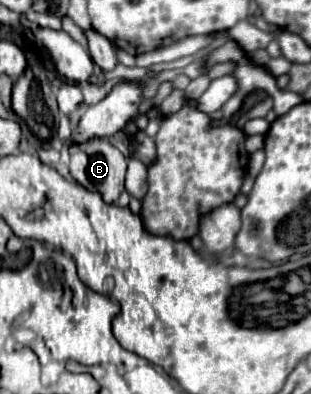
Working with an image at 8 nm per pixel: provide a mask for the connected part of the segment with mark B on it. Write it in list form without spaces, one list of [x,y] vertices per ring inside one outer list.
[[[91,139],[87,143],[73,143],[69,145],[69,169],[73,179],[83,185],[87,191],[95,191],[103,197],[105,203],[115,203],[125,189],[125,171],[127,171],[127,157],[119,153],[115,145],[111,145],[107,139]]]

